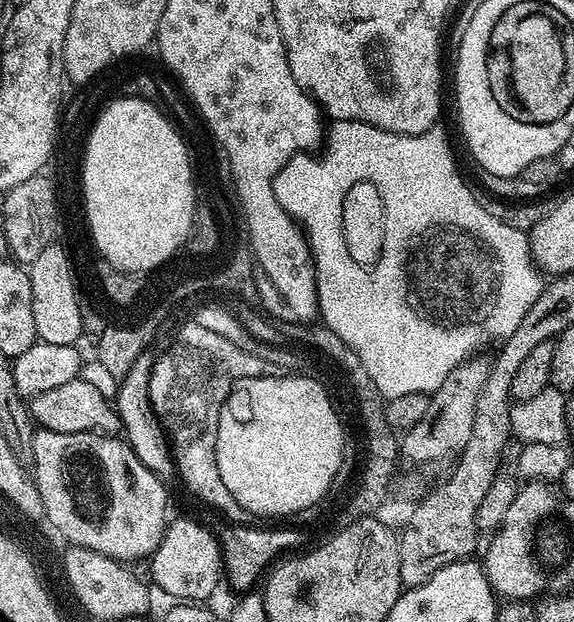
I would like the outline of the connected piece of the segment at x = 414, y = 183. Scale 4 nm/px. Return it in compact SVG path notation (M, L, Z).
M341 119L333 122L326 131L326 147L328 143L328 152L324 155L324 160L312 159L311 154L296 153L289 158L288 163L278 173L276 180L272 182L274 193L278 197L278 205L282 205L282 209L286 209L286 213L290 213L292 218L300 224L303 232L308 237L308 245L312 249L312 261L316 265L316 292L318 293L318 301L320 302L320 310L318 312L322 323L332 329L346 343L349 349L355 355L355 362L358 364L359 370L365 371L368 379L374 386L379 395L384 396L385 400L393 399L394 397L402 397L402 393L431 393L438 389L438 385L442 385L442 381L446 381L446 377L453 371L459 363L464 360L473 358L477 354L479 347L487 345L491 339L495 341L503 341L510 337L510 333L514 333L514 329L518 329L518 325L522 325L522 317L526 317L526 313L530 309L530 305L534 305L534 301L540 296L542 290L541 276L538 274L538 268L532 261L532 248L530 239L527 234L518 229L512 229L509 225L504 225L497 217L491 216L486 208L479 204L470 189L467 182L460 176L460 171L456 168L456 159L452 156L452 151L448 148L448 139L440 132L441 128L435 126L429 131L423 131L421 135L392 135L388 131L378 129L369 123L359 123L358 121L346 121Z

